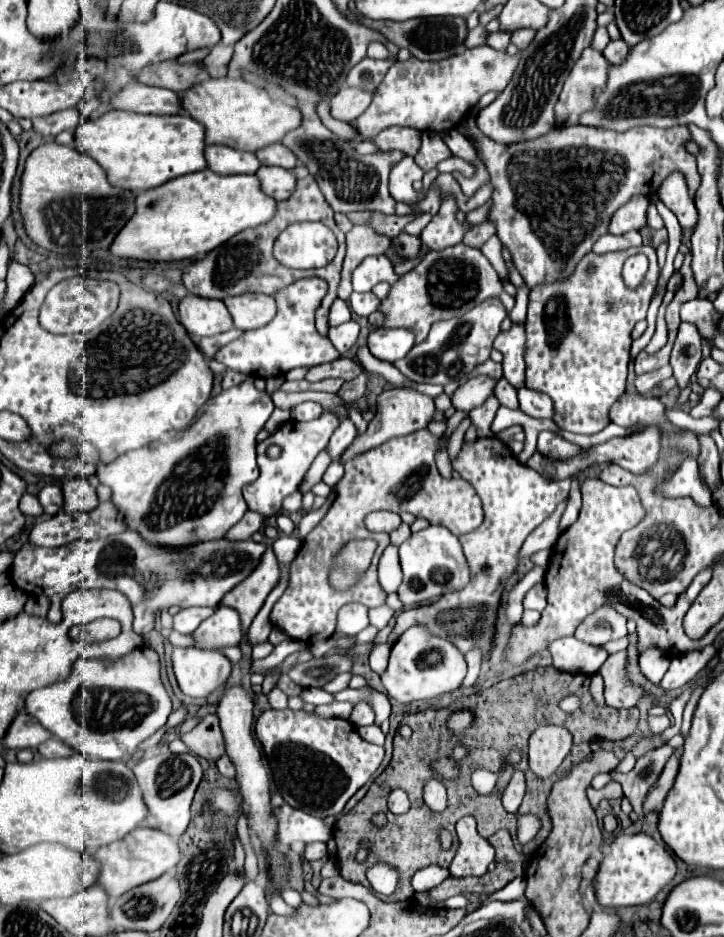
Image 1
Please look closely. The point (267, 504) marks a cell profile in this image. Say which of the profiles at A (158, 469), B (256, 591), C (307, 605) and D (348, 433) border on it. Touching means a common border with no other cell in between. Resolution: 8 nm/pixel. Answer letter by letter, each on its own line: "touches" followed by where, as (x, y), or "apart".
A: touches (254, 480)
B: apart
C: apart
D: touches (331, 434)

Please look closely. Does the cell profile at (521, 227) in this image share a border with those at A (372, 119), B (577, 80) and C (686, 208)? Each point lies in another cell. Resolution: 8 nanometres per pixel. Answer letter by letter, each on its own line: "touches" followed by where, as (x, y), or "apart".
A: touches (463, 119)
B: touches (568, 125)
C: touches (684, 181)

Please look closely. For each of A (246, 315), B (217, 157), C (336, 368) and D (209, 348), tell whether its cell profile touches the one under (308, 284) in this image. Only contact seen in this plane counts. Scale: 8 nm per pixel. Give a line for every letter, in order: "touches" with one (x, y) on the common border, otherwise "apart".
A: touches (268, 322)
B: apart
C: touches (325, 362)
D: touches (226, 344)

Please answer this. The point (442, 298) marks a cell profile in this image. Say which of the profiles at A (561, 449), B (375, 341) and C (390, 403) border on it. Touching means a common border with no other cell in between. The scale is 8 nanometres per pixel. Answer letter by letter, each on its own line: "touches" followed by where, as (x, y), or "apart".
A: apart
B: touches (403, 328)
C: apart

